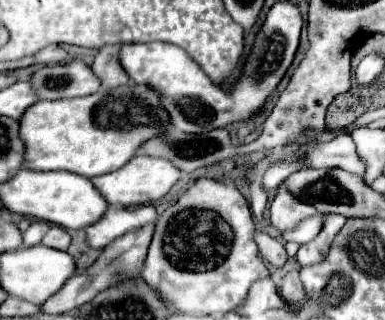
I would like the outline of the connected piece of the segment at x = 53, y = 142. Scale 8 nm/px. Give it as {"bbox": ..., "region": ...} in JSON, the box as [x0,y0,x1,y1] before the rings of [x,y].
{"bbox":[19,85,173,177],"region":[[[125,85],[115,89],[99,89],[89,97],[79,99],[61,99],[61,101],[39,101],[19,119],[21,135],[27,143],[25,167],[33,171],[71,171],[81,177],[99,177],[111,171],[121,169],[131,157],[137,155],[139,147],[173,129],[169,113],[161,107],[159,95],[149,85]]]}

